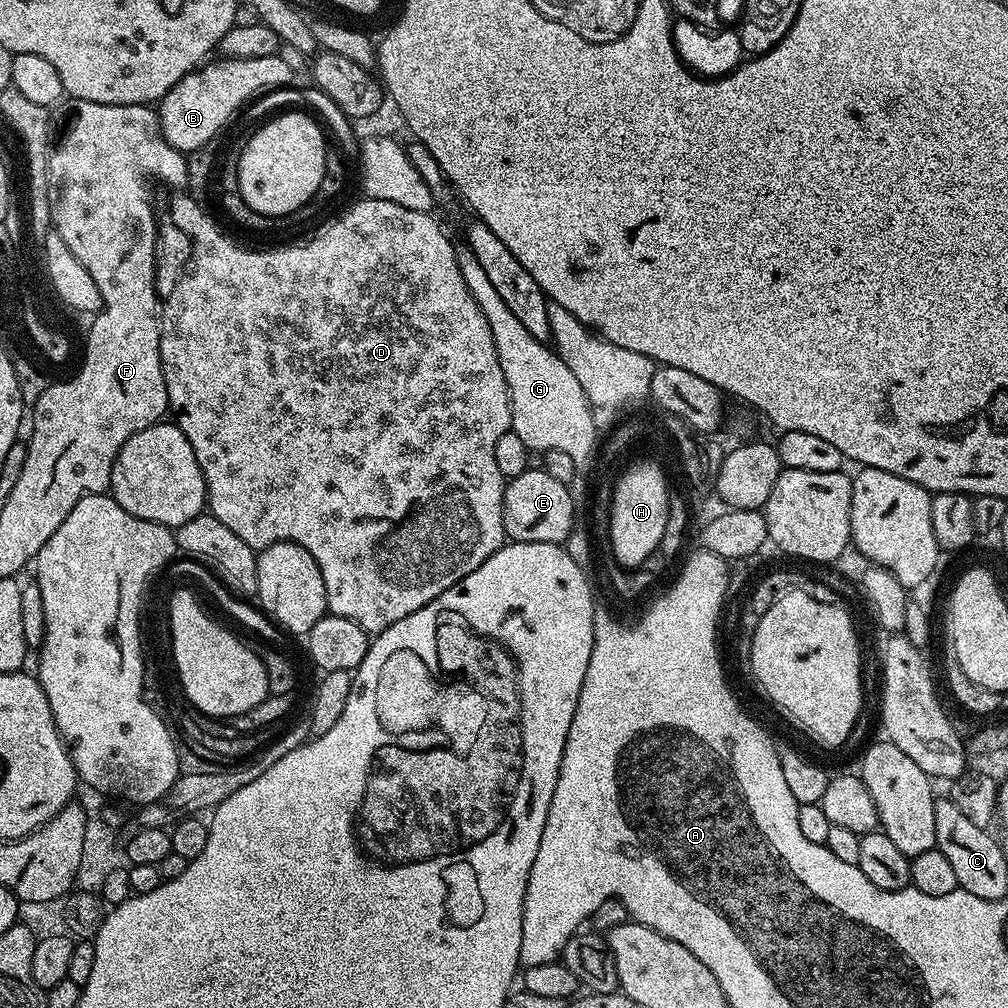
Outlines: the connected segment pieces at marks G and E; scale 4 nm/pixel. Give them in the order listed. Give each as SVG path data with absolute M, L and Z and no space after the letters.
M457 251L456 261L462 270L462 278L466 280L468 292L474 298L474 302L478 302L482 314L486 314L486 322L490 322L490 330L494 334L494 346L498 350L498 358L502 362L502 374L506 374L508 391L512 393L511 431L516 432L518 438L522 438L522 442L528 444L529 449L557 448L570 454L570 458L574 458L576 469L584 470L584 467L591 462L592 455L595 452L597 455L598 429L595 426L594 418L591 417L592 408L588 405L581 383L574 378L574 373L566 362L545 341L534 338L534 334L530 334L530 330L526 330L526 326L522 326L522 322L518 322L518 318L514 318L514 313L506 306L506 302L502 302L498 290L490 283L490 278L482 271L482 265L478 263L478 258L474 258L472 251Z
M527 468L522 474L511 477L504 485L502 522L505 537L518 544L550 542L563 545L577 527L576 500L572 497L572 490L569 485L550 478L544 469Z

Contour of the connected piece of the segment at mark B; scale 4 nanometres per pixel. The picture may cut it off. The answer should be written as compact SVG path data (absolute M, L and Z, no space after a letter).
M279 56L254 58L219 58L205 63L195 72L188 72L158 101L160 134L170 146L189 154L204 144L217 139L220 131L232 120L236 111L243 109L265 90L289 87L294 74Z

